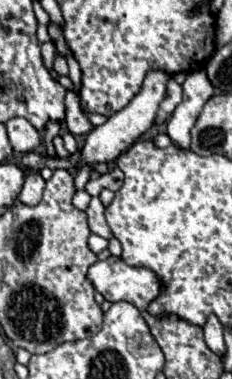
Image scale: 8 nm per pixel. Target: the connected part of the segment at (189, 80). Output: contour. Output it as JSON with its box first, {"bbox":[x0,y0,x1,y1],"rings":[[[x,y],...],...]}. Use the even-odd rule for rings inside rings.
{"bbox":[166,70,212,150],"rings":[[[196,70],[186,76],[182,86],[184,86],[184,96],[178,108],[174,110],[172,118],[166,122],[166,134],[170,136],[174,146],[180,146],[180,150],[188,150],[190,130],[196,124],[202,106],[212,96],[212,84],[208,82],[204,70]]]}

